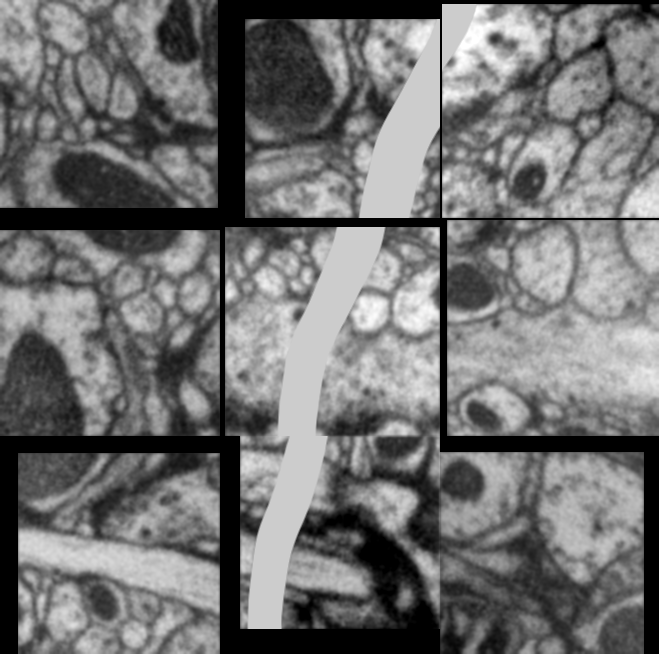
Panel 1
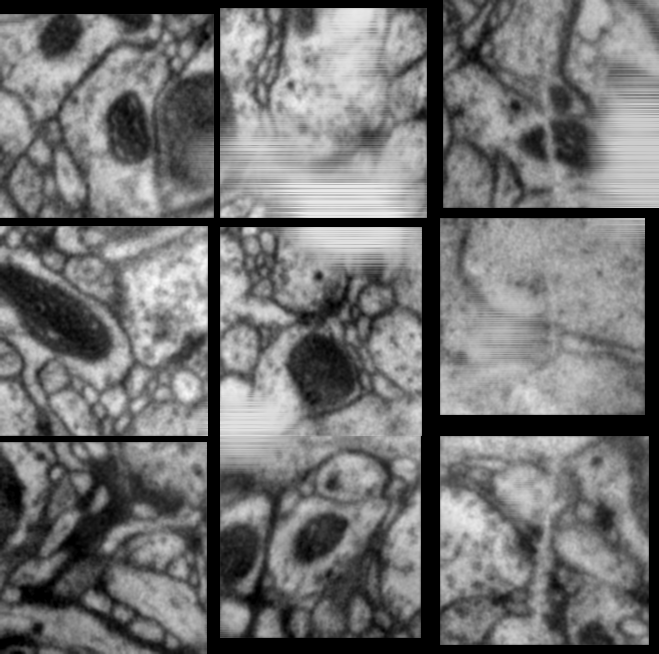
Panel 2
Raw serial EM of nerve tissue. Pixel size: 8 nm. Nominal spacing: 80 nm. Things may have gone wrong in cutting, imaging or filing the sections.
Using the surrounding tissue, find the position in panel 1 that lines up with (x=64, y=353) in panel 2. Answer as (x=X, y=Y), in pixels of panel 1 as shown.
(x=137, y=257)

